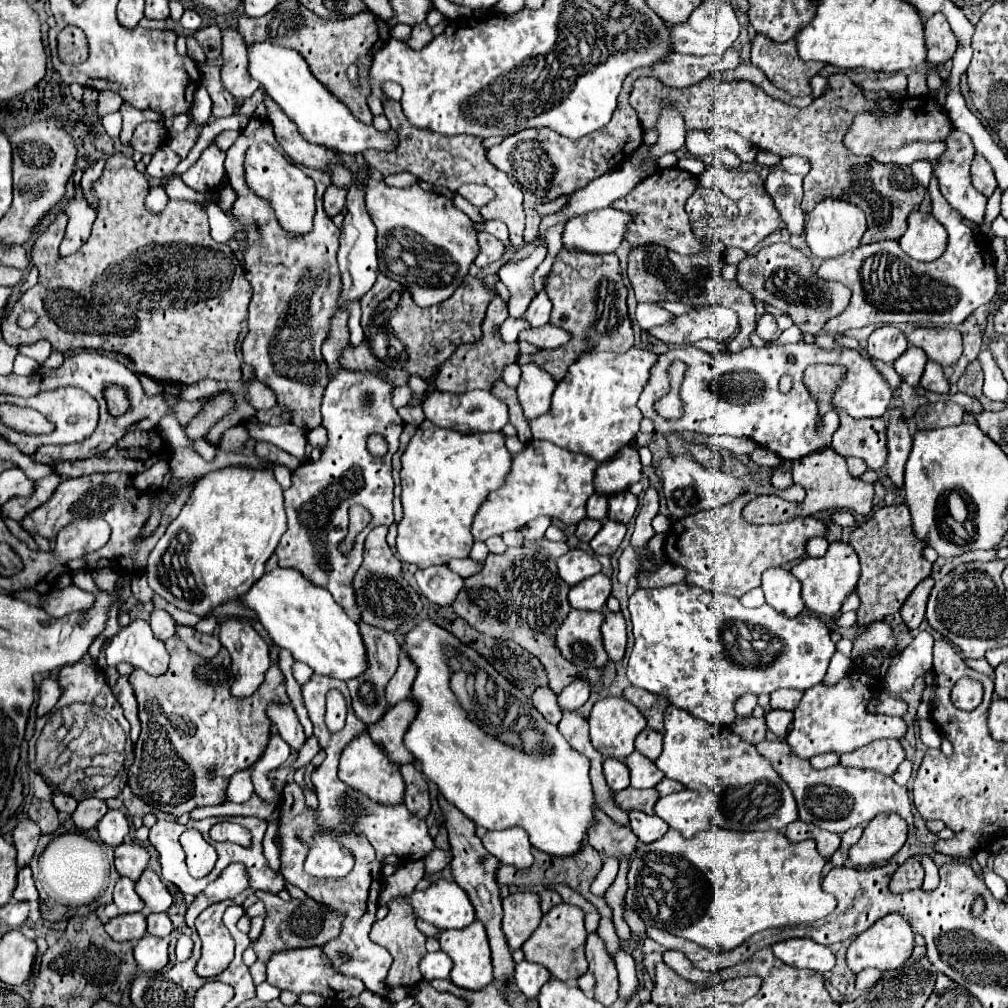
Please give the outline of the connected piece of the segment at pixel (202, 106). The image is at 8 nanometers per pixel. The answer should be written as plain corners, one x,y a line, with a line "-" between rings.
199,85
197,93
195,93
191,113
193,113
195,123
199,123
199,125
205,125
207,119
211,117
211,97
209,97
209,93
207,93
207,89
203,85

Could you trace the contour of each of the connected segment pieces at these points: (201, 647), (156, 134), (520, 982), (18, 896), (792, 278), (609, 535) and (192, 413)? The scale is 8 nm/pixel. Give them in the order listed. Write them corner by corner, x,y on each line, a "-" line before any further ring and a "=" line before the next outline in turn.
177,627
177,635
193,653
201,657
215,657
221,649
217,635
203,635
197,633
193,627
=
145,121
137,125
131,137
131,147
139,153
155,153
167,141
167,133
163,131
163,123
=
521,961
517,967
515,967
515,985
527,995
527,997
537,997
539,989
551,979
549,971
539,965
539,963
529,963
529,961
=
21,867
19,869
19,877
17,877
17,889
13,893
15,901
35,901
37,895
37,887
35,881
31,877
31,869
29,867
=
775,243
771,247
763,247
755,255
747,255
737,265
735,281
743,289
749,289
749,293
753,293
757,301
763,301
787,313
803,333
813,335
817,335
829,319
841,315
851,299
849,287
837,281
821,279
811,259
789,243
=
607,519
607,523
601,527
601,531
593,537
593,541
589,545
597,555
611,555
621,545
621,541
625,537
625,531
627,531
625,525
613,523
613,521
=
179,399
179,403
175,405
175,419
179,421
179,425
183,423
181,429
185,429
185,425
189,425
193,417
197,417
197,413
203,409
203,403
205,403
205,399
199,399
199,401

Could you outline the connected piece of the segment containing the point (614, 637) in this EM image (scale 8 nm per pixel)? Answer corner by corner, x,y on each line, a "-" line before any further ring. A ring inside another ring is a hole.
603,609
605,621
601,625
601,633
603,633
603,645
605,651
609,653
611,661
619,661
625,653
625,645
627,645
627,631
625,631
625,619
619,613
613,613
609,609

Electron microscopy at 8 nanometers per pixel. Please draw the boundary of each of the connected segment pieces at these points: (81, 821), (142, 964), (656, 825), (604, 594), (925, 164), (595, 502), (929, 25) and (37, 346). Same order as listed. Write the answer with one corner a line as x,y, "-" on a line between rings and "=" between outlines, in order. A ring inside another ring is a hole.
85,799
77,805
71,819
79,829
87,831
87,829
93,829
105,813
107,813
107,805
103,799
=
145,935
135,945
135,961
141,971
157,973
167,965
167,939
=
641,811
629,813
629,823
631,823
633,833
643,843
653,843
653,841
661,839
667,833
667,829
669,829
669,825
665,825
665,821
661,821
661,817
645,815
=
597,573
569,589
569,603
573,609
601,611
609,595
611,595
611,579
605,577
603,573
=
915,161
915,163
911,163
911,171
913,171
913,175
917,177
917,181
921,183
921,185
929,185
929,179
931,179
931,171
933,171
933,167
929,165
929,161
=
593,493
589,497
589,501
587,501
587,517
605,521
605,517
607,517
607,497
605,495
=
935,13
929,17
925,25
925,49
927,49
927,63
941,65
949,61
957,49
957,37
951,31
943,13
=
37,341
33,345
27,345
27,347
21,347
19,349
23,355
35,359
37,363
43,363
49,355
51,355
51,343
49,341

